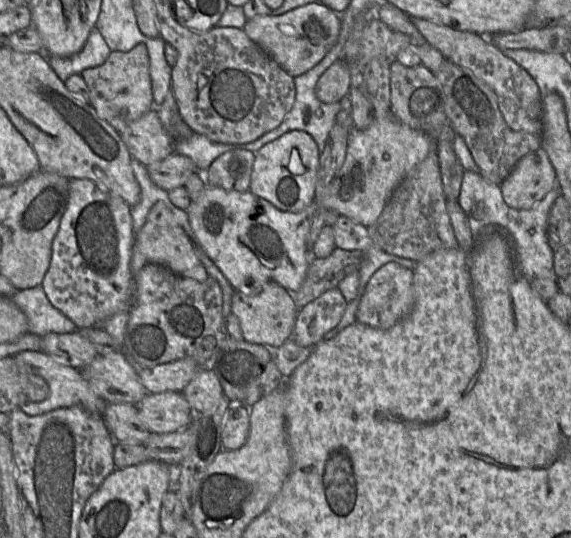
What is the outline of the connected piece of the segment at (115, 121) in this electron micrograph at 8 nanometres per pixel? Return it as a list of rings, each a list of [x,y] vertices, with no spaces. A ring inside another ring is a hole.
[[[137,44],[127,52],[111,51],[106,61],[80,73],[89,90],[89,104],[98,116],[107,121],[117,132],[154,108],[149,57],[144,44]]]

